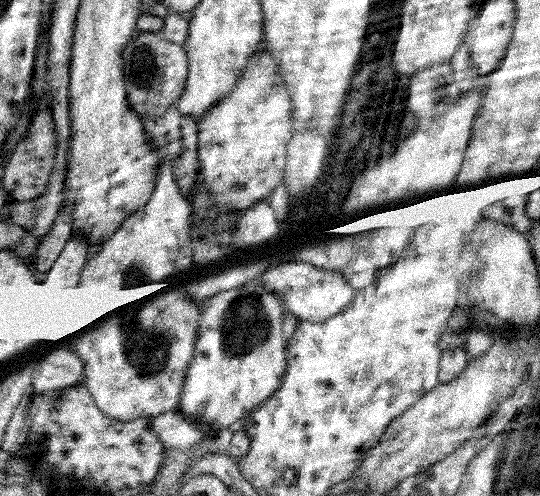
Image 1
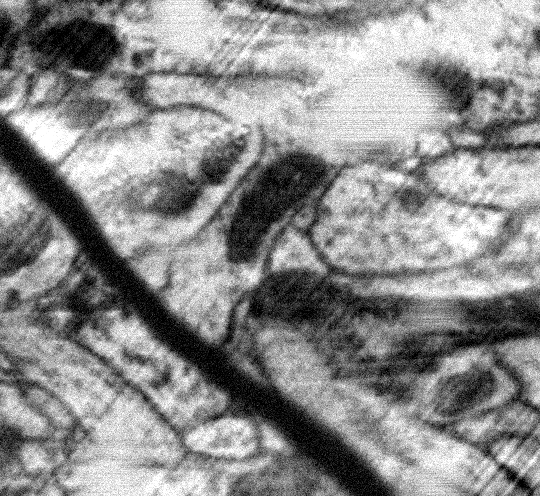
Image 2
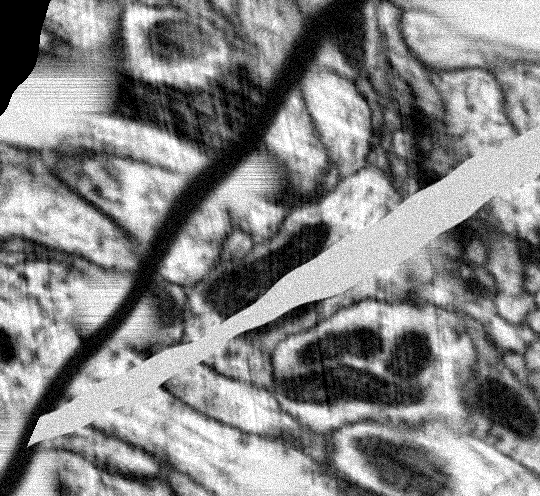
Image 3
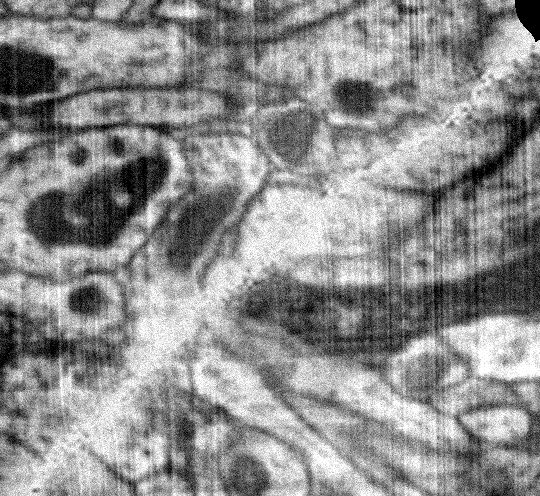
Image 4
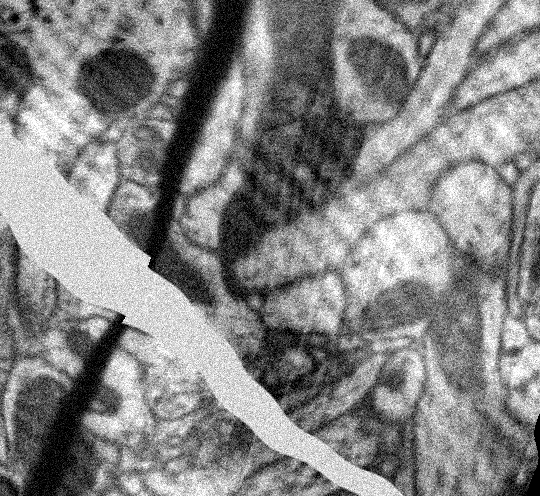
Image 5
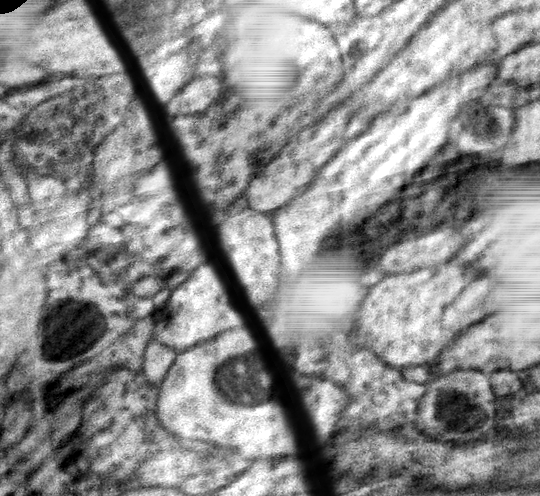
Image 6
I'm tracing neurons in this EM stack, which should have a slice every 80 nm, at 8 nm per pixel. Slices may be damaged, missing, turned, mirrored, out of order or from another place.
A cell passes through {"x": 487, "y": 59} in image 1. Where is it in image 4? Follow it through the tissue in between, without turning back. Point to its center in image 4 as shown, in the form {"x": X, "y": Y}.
{"x": 506, "y": 424}

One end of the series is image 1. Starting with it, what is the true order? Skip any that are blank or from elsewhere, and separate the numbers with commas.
1, 6, 4, 2, 3, 5

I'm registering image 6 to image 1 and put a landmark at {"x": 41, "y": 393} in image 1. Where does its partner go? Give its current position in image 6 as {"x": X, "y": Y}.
{"x": 175, "y": 483}

